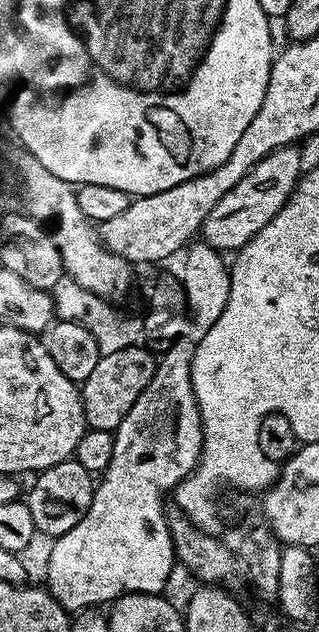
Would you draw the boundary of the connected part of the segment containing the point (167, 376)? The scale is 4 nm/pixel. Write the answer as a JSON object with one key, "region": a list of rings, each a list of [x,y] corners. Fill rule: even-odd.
{"region":[[[203,241],[193,242],[183,259],[182,282],[188,306],[188,324],[173,343],[167,344],[165,351],[168,352],[159,356],[154,377],[150,377],[150,385],[142,389],[142,397],[130,405],[130,413],[126,413],[122,425],[118,425],[114,432],[114,457],[110,457],[110,465],[102,473],[101,479],[104,480],[95,484],[96,492],[90,501],[90,509],[86,509],[86,517],[82,517],[82,521],[78,521],[70,533],[62,533],[51,544],[46,590],[69,613],[96,609],[104,605],[100,603],[111,605],[124,595],[134,593],[159,595],[165,590],[163,587],[172,575],[172,565],[177,562],[165,515],[164,494],[167,491],[168,494],[175,492],[178,484],[195,471],[196,464],[200,461],[204,430],[192,384],[192,362],[202,337],[210,333],[210,329],[218,322],[218,317],[222,317],[226,301],[230,301],[232,280],[232,272],[225,256]]]}

